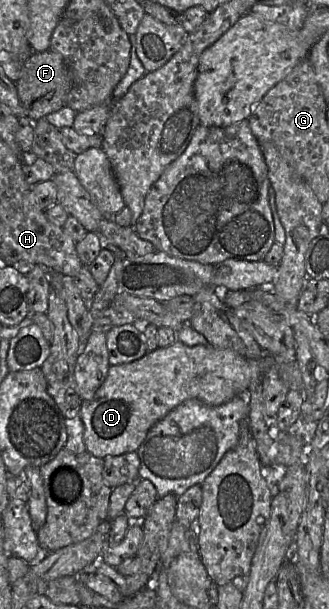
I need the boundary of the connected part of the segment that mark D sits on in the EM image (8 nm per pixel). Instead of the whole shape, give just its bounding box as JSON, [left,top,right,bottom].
[81,340,304,458]

